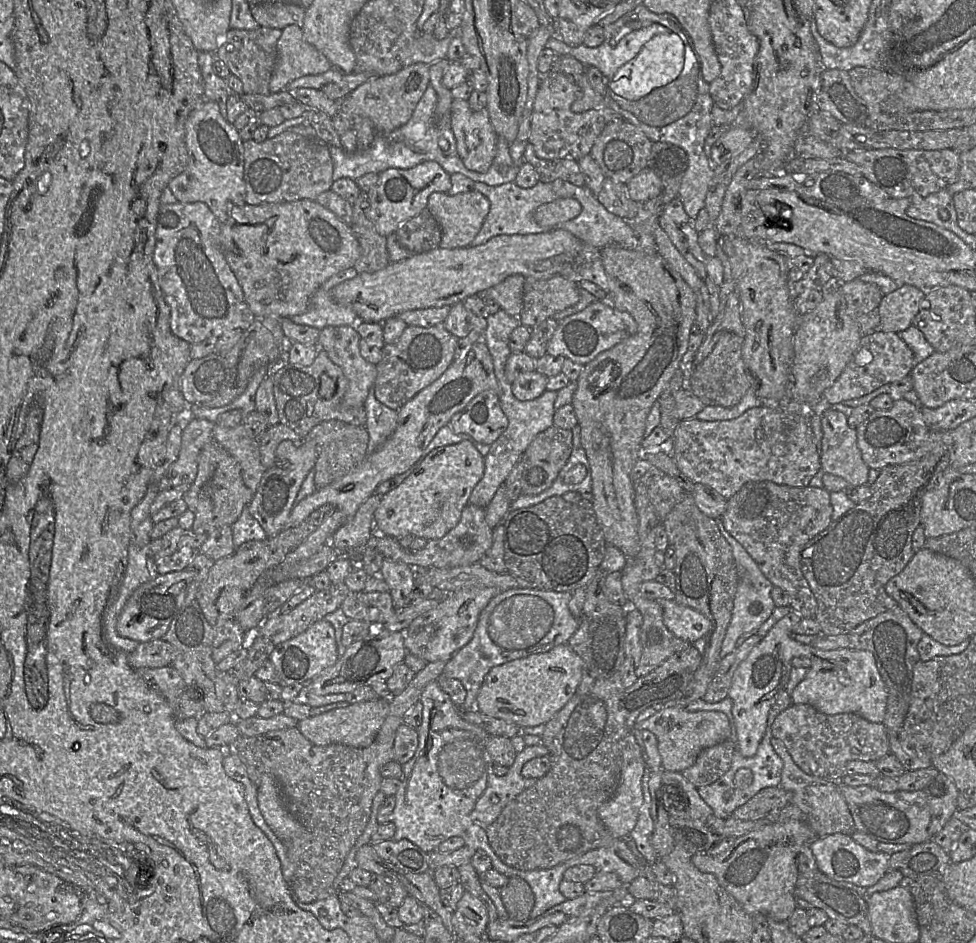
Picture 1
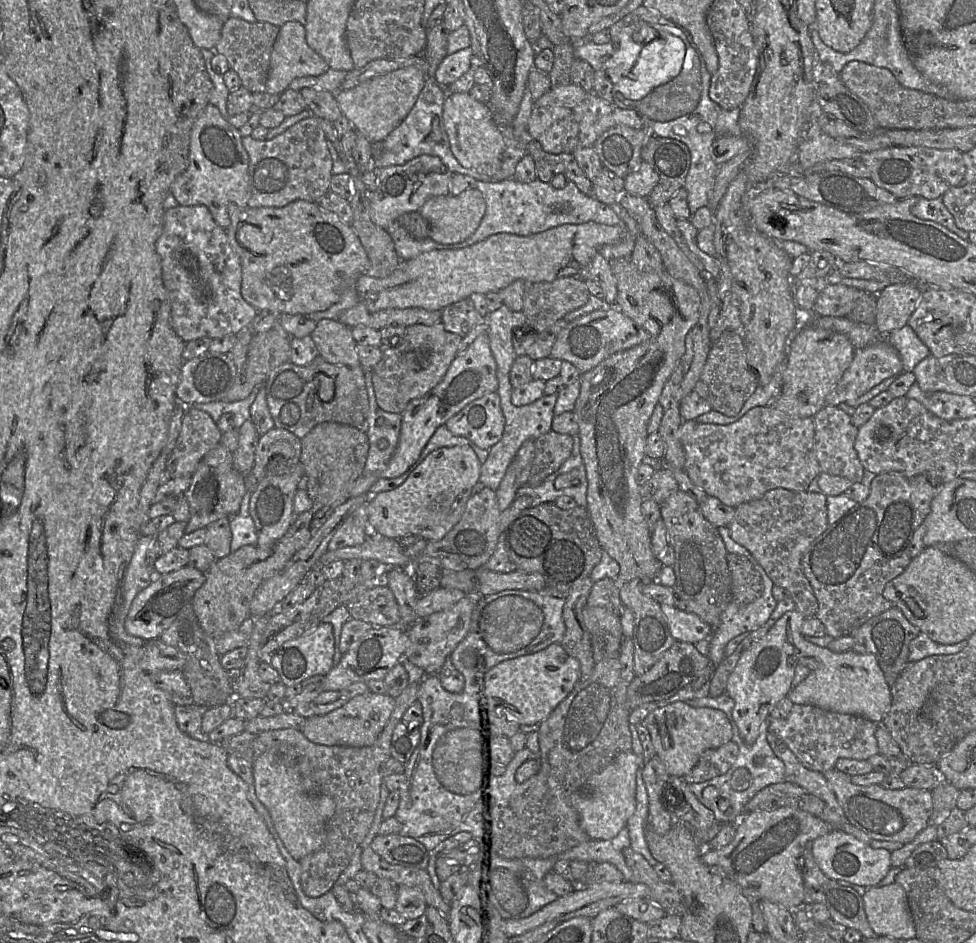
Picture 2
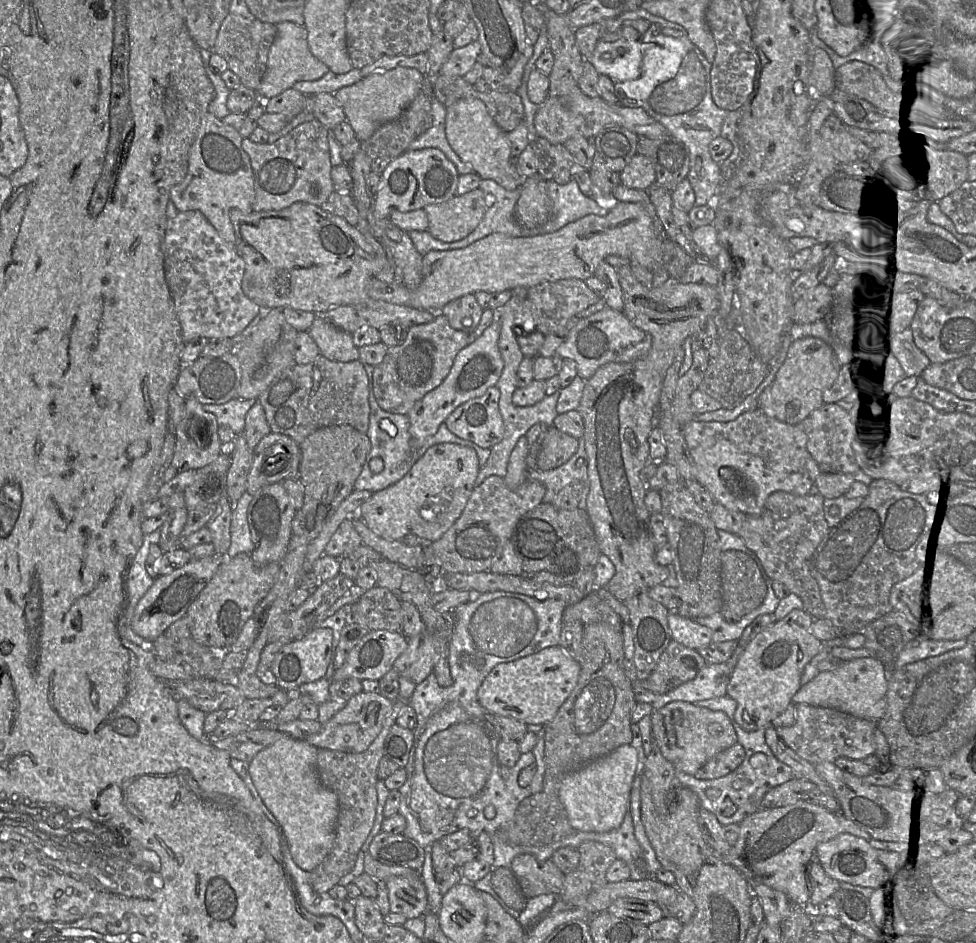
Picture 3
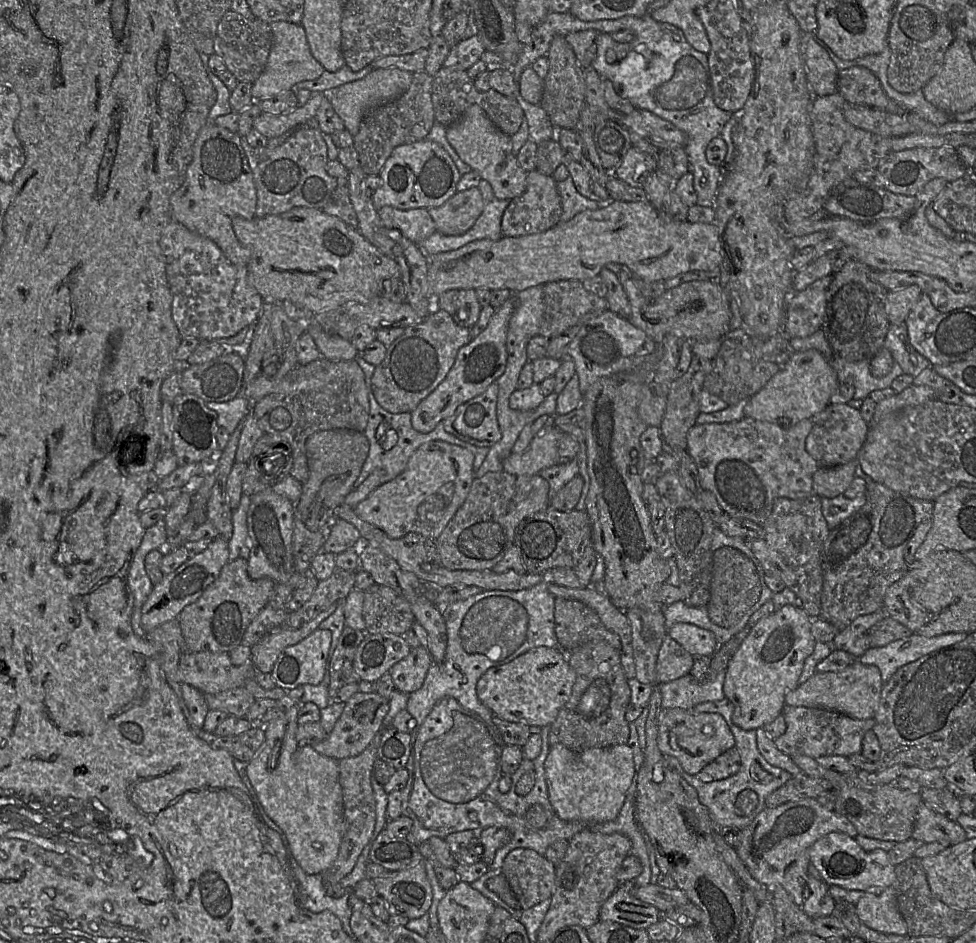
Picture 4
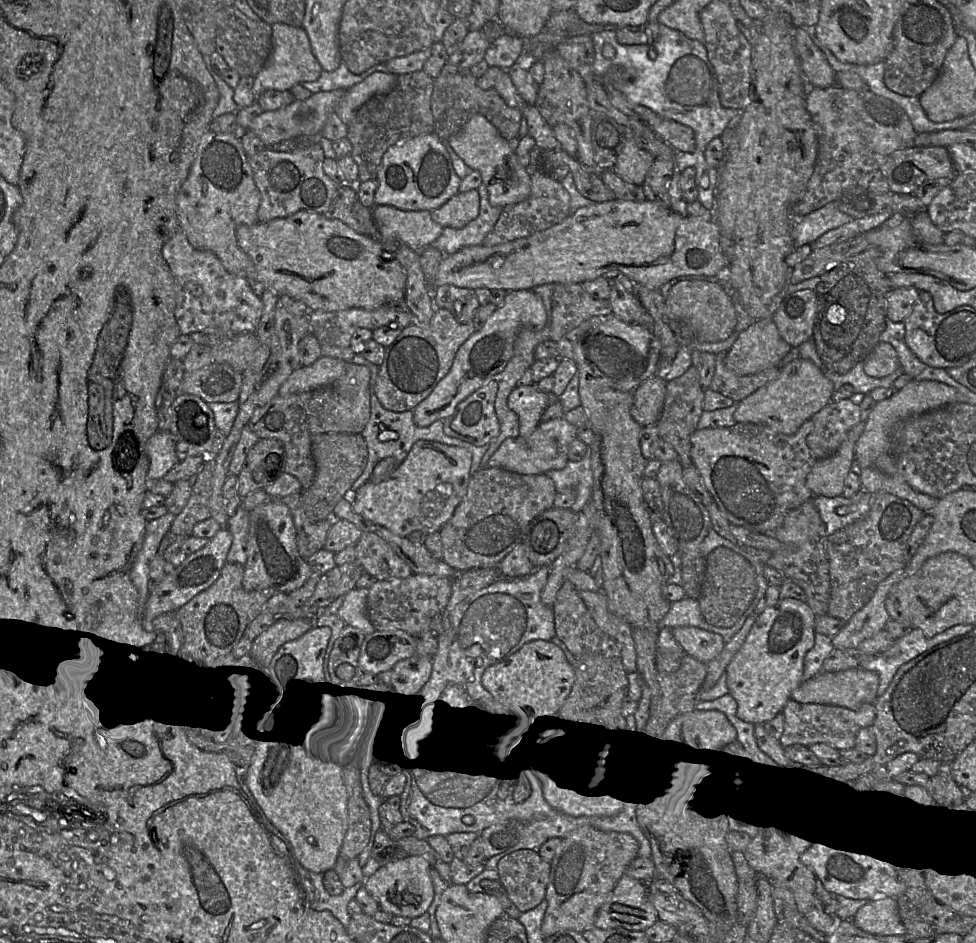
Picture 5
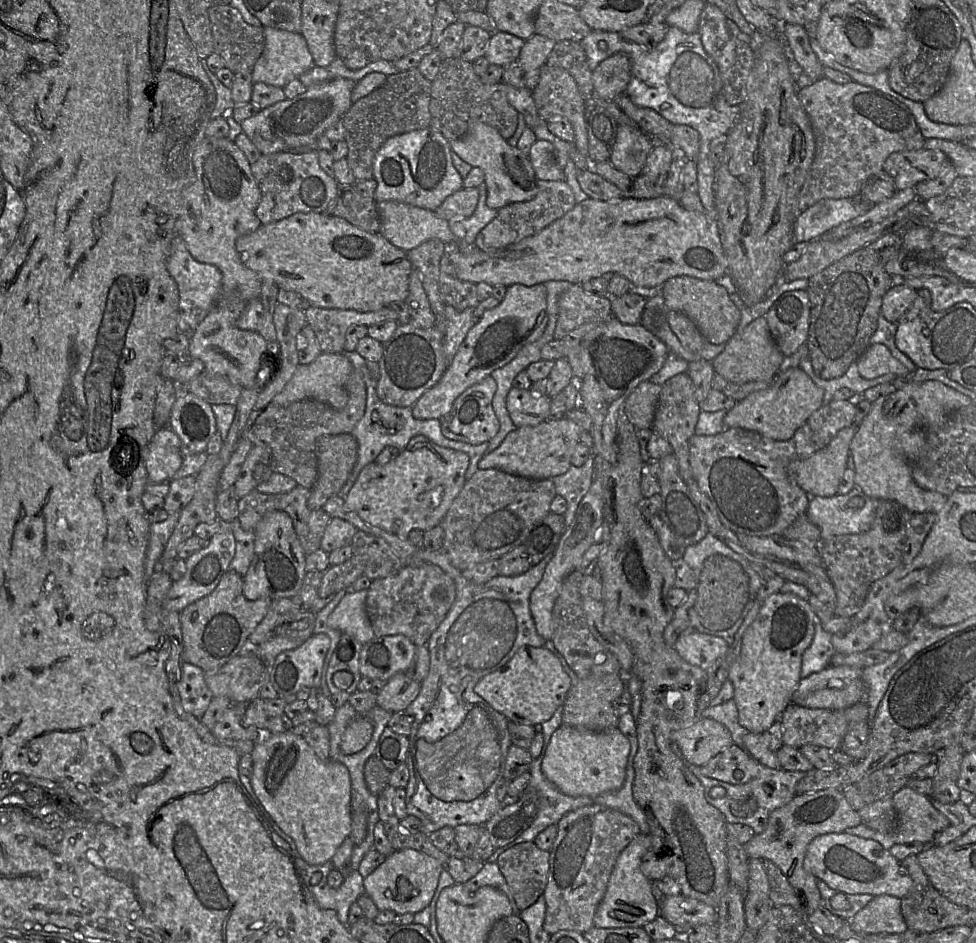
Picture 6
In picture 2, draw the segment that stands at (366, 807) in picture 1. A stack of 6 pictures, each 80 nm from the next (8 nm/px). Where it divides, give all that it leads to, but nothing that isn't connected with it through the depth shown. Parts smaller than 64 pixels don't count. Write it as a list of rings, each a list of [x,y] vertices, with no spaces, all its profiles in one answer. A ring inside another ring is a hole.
[[[410,683],[395,698],[394,710],[376,741],[366,747],[345,745],[326,746],[308,740],[299,729],[268,730],[239,734],[224,738],[219,744],[228,755],[235,755],[253,764],[256,759],[272,749],[278,749],[289,758],[295,758],[305,789],[310,794],[322,794],[335,802],[335,811],[325,828],[325,841],[320,849],[302,858],[301,887],[304,893],[317,898],[331,891],[335,882],[348,867],[358,846],[366,837],[374,820],[380,798],[383,778],[381,765],[391,757],[391,739],[406,710],[417,701],[420,683]]]

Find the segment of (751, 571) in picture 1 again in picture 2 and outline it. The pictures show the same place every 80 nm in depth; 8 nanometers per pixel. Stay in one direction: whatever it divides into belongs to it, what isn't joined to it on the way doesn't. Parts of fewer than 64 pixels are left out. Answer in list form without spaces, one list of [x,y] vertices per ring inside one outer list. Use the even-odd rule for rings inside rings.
[[[717,527],[718,533],[720,534],[725,548],[728,553],[735,553],[739,555],[745,556],[753,565],[755,570],[759,573],[762,583],[763,583],[763,593],[762,595],[757,598],[754,602],[748,605],[739,605],[738,603],[731,601],[727,608],[722,612],[720,616],[720,622],[718,626],[712,631],[709,639],[710,650],[708,653],[708,659],[711,661],[711,664],[714,668],[716,668],[719,663],[722,661],[724,656],[724,650],[727,643],[734,637],[742,634],[742,633],[749,633],[753,630],[756,630],[762,627],[769,617],[771,616],[772,612],[774,611],[777,601],[772,596],[772,587],[774,583],[771,579],[767,576],[764,569],[759,565],[757,560],[753,557],[753,555],[742,545],[736,543],[730,535],[730,531],[728,527]]]

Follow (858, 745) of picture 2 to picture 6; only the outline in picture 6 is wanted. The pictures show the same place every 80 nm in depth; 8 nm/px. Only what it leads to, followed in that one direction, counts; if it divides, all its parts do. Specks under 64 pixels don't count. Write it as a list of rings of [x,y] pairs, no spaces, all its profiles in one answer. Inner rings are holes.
[[[860,701],[844,710],[811,709],[790,703],[778,719],[782,725],[783,745],[798,749],[804,745],[816,745],[839,751],[850,724],[868,720],[868,705]]]

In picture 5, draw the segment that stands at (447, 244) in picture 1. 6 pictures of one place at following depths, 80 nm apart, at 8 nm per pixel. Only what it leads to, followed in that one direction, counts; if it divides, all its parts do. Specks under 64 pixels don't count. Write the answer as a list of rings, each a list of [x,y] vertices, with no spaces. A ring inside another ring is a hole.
[[[477,189],[457,192],[439,208],[430,211],[434,222],[443,228],[459,229],[474,220],[480,209],[480,196]]]

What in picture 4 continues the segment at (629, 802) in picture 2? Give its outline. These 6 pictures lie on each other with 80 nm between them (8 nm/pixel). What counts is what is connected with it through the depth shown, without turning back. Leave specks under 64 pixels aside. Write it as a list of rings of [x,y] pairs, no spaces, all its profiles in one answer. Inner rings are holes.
[[[557,743],[545,760],[548,795],[556,815],[565,820],[603,823],[617,818],[634,775],[634,755],[628,744],[574,751]]]

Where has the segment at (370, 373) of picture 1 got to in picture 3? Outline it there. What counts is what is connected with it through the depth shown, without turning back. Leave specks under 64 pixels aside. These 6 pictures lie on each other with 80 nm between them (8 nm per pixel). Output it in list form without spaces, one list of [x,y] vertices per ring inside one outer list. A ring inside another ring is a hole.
[[[316,316],[309,335],[319,348],[320,354],[331,361],[350,362],[359,359],[358,347],[352,334],[346,332],[322,316]]]

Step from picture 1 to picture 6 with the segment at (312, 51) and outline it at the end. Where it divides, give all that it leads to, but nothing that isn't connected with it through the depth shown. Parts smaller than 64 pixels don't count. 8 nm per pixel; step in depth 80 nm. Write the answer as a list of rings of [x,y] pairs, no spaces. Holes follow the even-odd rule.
[[[264,27],[264,50],[252,68],[252,82],[283,88],[315,66],[301,33]]]

